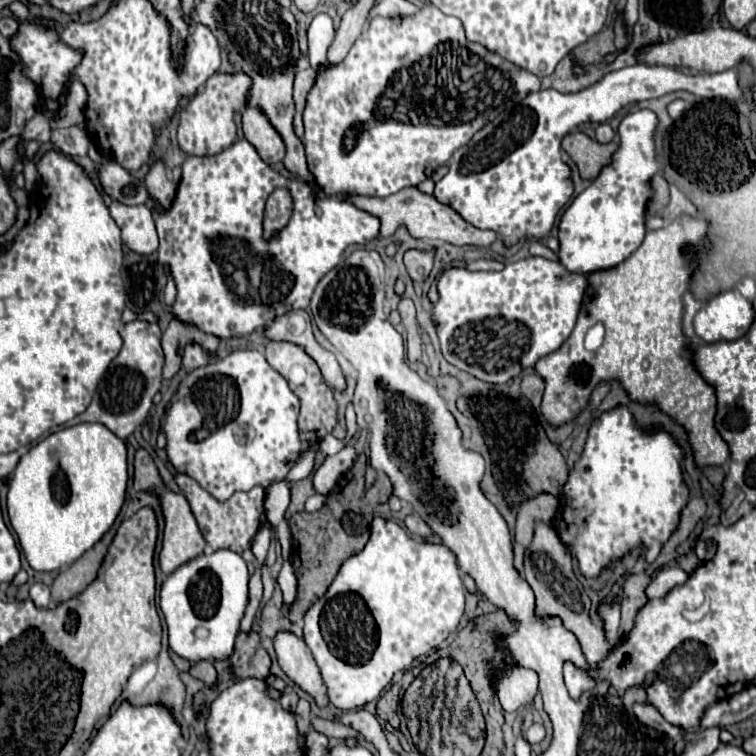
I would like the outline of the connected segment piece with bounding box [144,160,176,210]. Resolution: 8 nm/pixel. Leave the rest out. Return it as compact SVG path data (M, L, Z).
M156 160L156 162L150 166L150 170L148 170L144 182L146 182L146 188L148 188L150 196L152 196L154 200L158 200L158 202L162 204L162 208L168 210L168 208L172 206L174 196L176 196L176 184L174 184L172 180L168 180L166 168L164 168L162 160Z

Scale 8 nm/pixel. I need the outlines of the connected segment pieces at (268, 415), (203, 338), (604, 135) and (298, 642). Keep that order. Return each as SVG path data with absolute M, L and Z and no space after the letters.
M258 350L232 352L224 360L196 368L180 380L164 420L168 460L178 472L194 478L220 502L228 500L238 490L248 492L254 486L268 488L276 480L284 480L288 470L300 458L302 442L296 426L298 410L300 400Z
M172 318L166 332L162 334L162 350L164 350L164 378L172 378L178 370L180 370L180 362L182 362L182 352L184 346L188 342L198 342L204 346L204 350L216 350L218 344L222 342L218 336L206 334L204 330L196 328L194 324L182 322L178 318Z
M604 122L604 124L600 124L600 126L596 128L596 140L598 140L600 144L612 142L612 138L614 138L614 130L610 128L608 122Z
M280 632L276 636L274 648L276 648L278 664L288 674L288 678L294 684L298 684L306 694L310 694L318 708L326 708L328 706L326 688L304 640L294 636L292 632Z

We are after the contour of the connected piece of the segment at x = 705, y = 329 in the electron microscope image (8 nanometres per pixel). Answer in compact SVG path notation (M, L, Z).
M728 290L710 298L694 316L694 332L704 342L720 342L720 340L736 340L744 336L754 320L754 310L750 300L742 298L736 290Z

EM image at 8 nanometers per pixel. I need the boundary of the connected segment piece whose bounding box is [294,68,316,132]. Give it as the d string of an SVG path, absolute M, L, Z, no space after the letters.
M306 68L302 72L296 74L294 80L294 104L296 104L296 116L294 116L294 130L302 132L302 110L304 110L304 102L306 102L306 94L310 92L312 84L316 80L316 72L312 68Z

